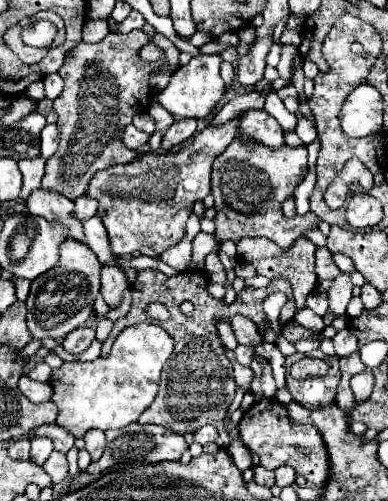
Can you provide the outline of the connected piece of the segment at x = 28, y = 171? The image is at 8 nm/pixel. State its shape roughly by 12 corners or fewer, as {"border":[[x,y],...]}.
{"border":[[40,156],[20,160],[24,176],[20,200],[40,186],[44,160]]}

